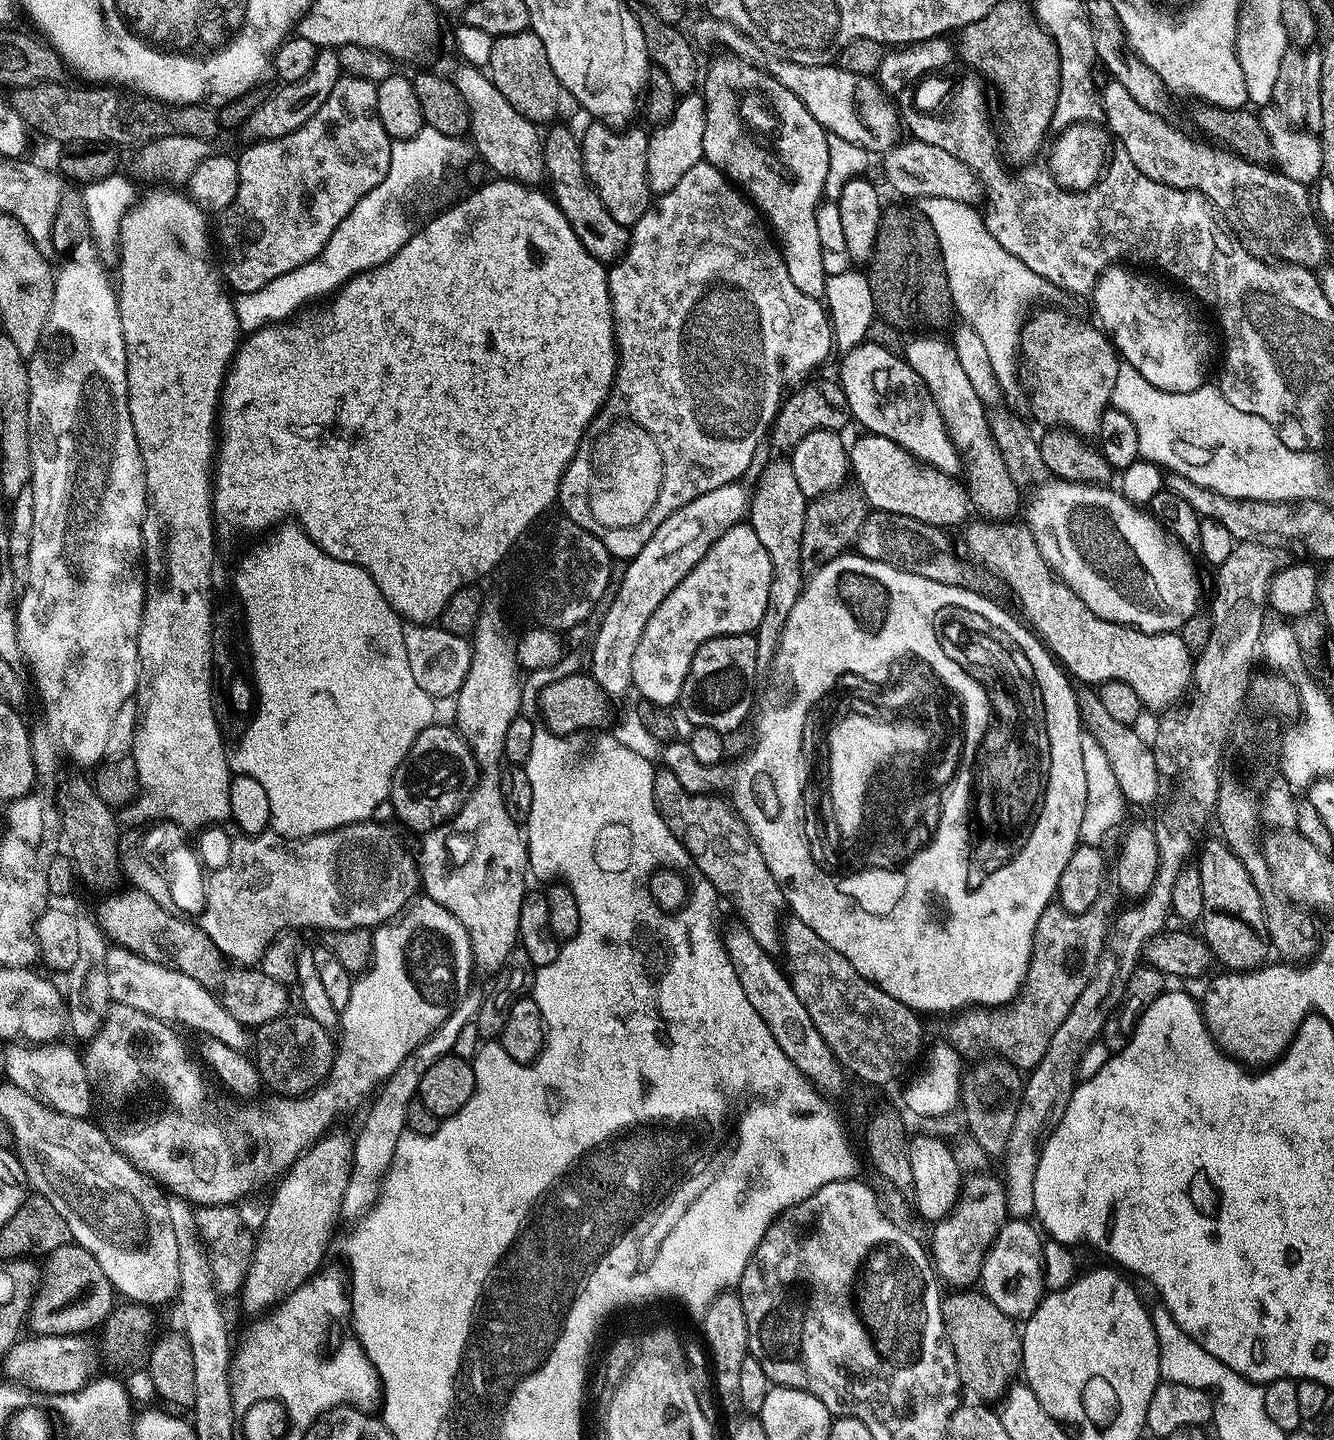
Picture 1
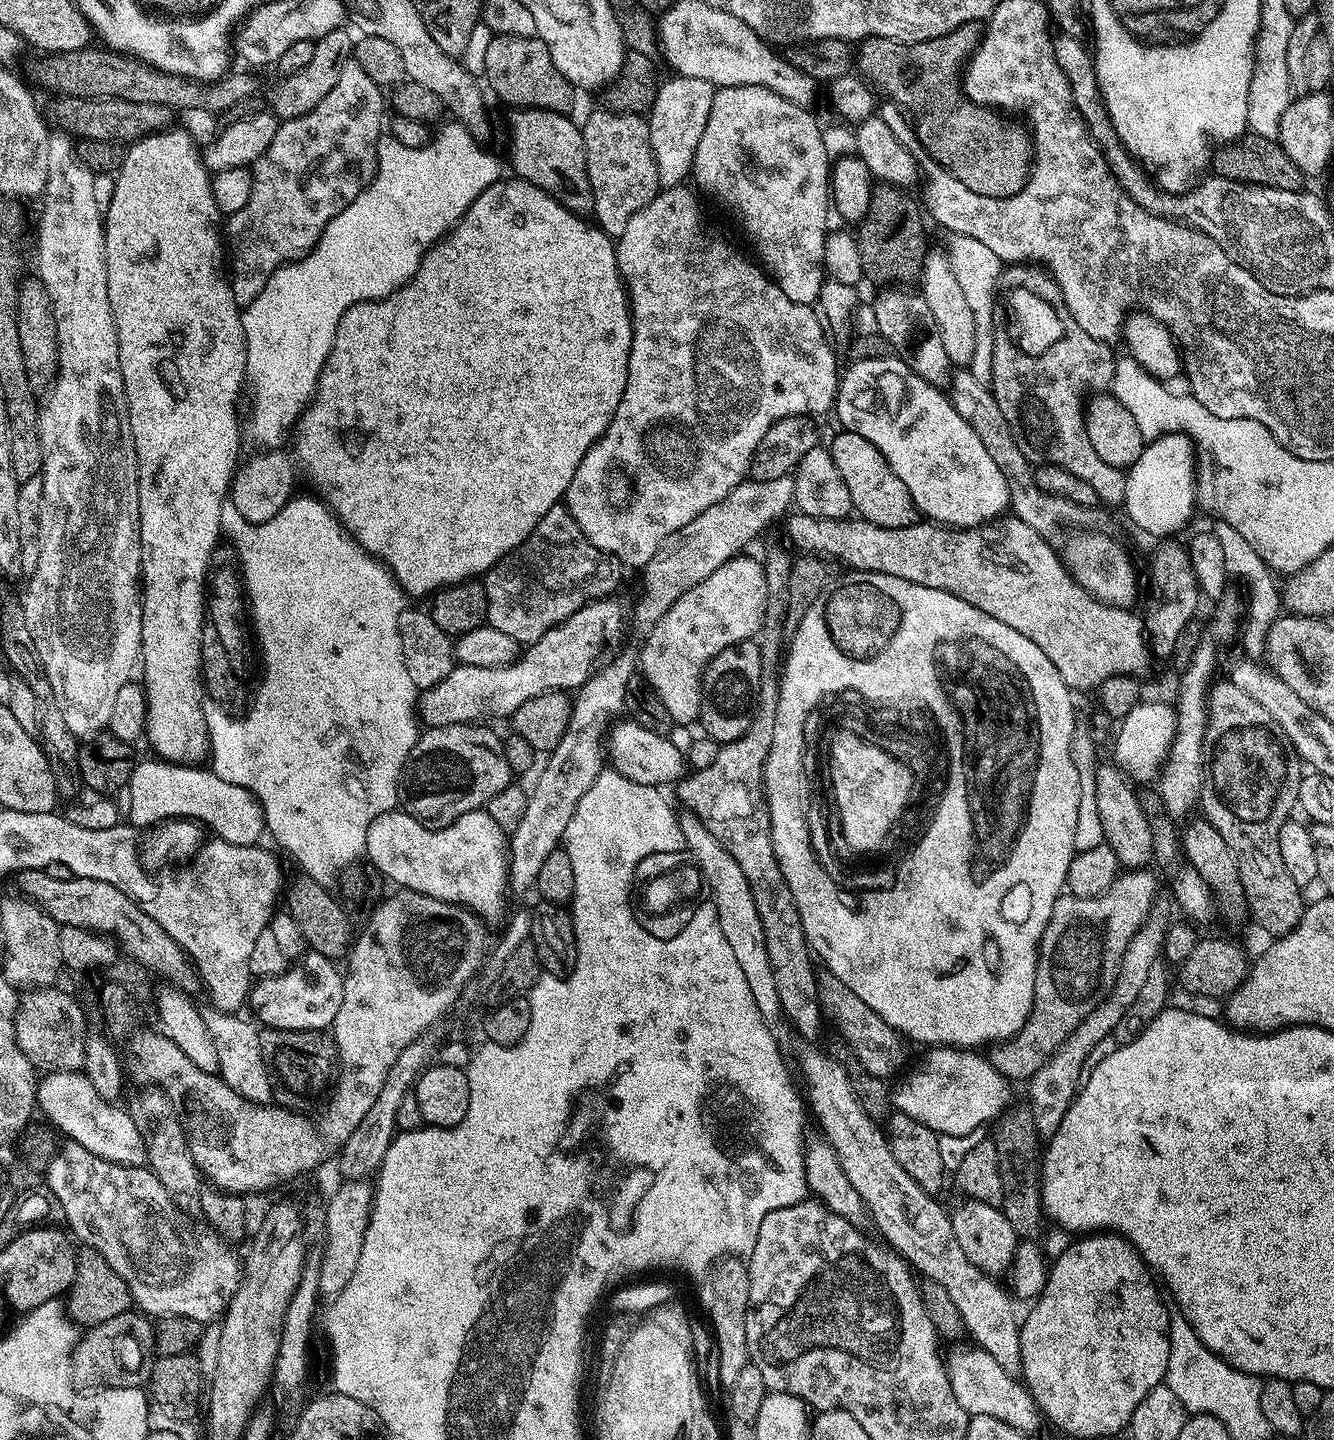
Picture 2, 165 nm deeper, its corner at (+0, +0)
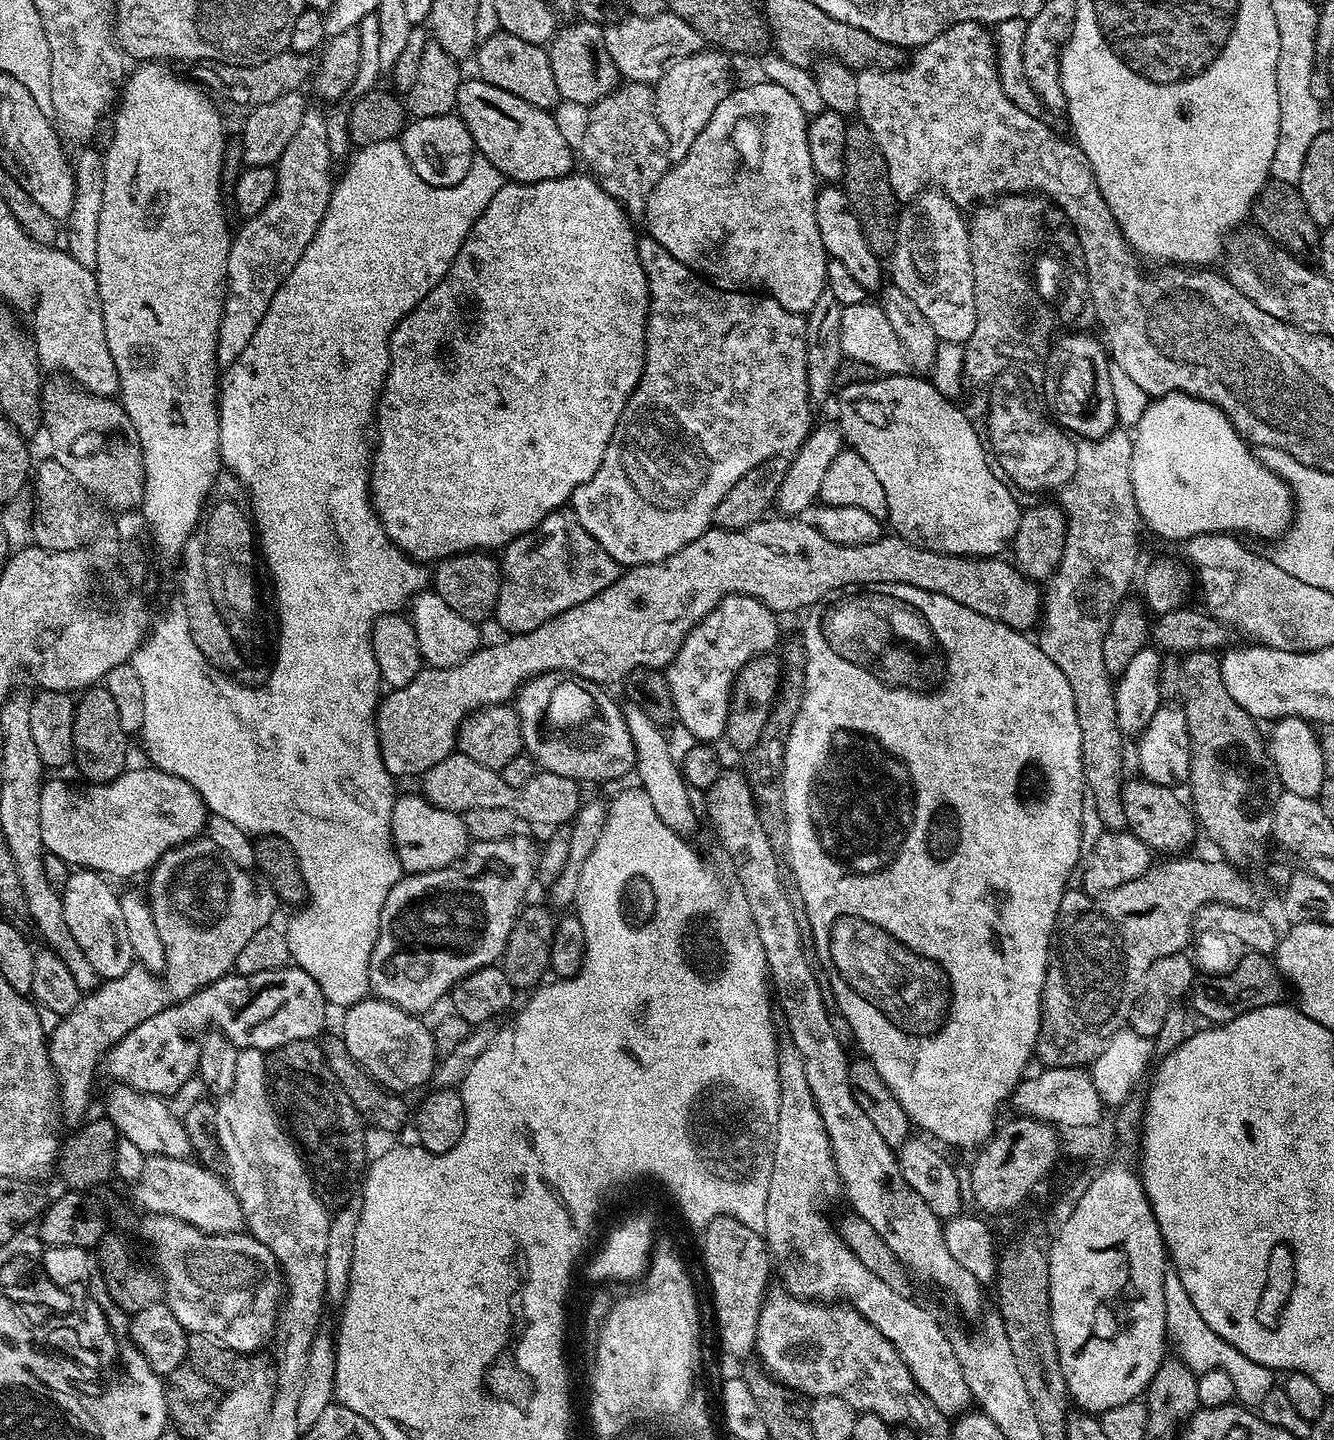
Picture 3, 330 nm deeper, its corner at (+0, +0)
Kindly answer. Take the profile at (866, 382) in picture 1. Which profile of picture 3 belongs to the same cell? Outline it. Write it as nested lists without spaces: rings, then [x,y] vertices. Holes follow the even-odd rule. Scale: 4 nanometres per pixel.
[[[916,374],[908,375],[881,375],[878,380],[860,380],[839,389],[838,427],[845,445],[862,454],[878,482],[882,482],[888,507],[886,520],[892,523],[891,531],[895,535],[919,548],[944,552],[947,556],[994,558],[1001,555],[1018,530],[1022,506],[1014,498],[1013,489],[993,468],[969,413],[967,416],[959,403],[942,395],[932,382]]]

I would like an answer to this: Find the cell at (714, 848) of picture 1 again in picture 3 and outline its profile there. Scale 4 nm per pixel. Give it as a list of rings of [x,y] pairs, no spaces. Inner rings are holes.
[[[728,770],[721,771],[721,774],[720,774],[720,777],[718,778],[718,780],[716,782],[714,782],[714,784],[712,786],[707,788],[706,796],[708,796],[708,816],[709,816],[710,819],[712,819],[713,826],[716,827],[716,836],[717,836],[718,839],[720,839],[721,846],[724,847],[726,851],[728,851],[728,856],[729,856],[730,859],[732,859],[733,866],[736,867],[736,876],[737,876],[738,879],[740,879],[740,888],[741,888],[741,890],[744,891],[745,898],[743,897],[743,899],[746,901],[746,907],[747,907],[747,910],[748,910],[748,915],[751,916],[752,923],[756,925],[756,937],[758,937],[760,939],[760,941],[762,942],[762,950],[766,954],[766,962],[768,963],[768,974],[769,974],[769,977],[770,977],[770,984],[771,984],[771,987],[774,989],[774,996],[775,996],[775,999],[778,1001],[779,1011],[780,1011],[780,1008],[781,1008],[782,1011],[784,1011],[784,1018],[788,1022],[788,1032],[789,1033],[787,1032],[787,1035],[790,1037],[792,1045],[794,1045],[794,1047],[798,1050],[798,1054],[802,1058],[802,1066],[806,1070],[806,1083],[808,1083],[809,1086],[810,1086],[810,1094],[814,1094],[814,1102],[818,1106],[818,1114],[822,1114],[822,1122],[826,1126],[826,1134],[830,1138],[830,1146],[832,1147],[832,1157],[834,1158],[834,1162],[836,1163],[836,1169],[838,1170],[838,1174],[840,1175],[840,1182],[841,1182],[841,1185],[842,1185],[842,1192],[843,1192],[843,1195],[845,1197],[848,1195],[848,1204],[849,1204],[850,1207],[852,1207],[852,1208],[849,1208],[849,1209],[851,1209],[851,1211],[853,1213],[855,1213],[855,1215],[861,1216],[862,1218],[866,1218],[866,1222],[870,1222],[870,1226],[874,1226],[874,1230],[878,1230],[878,1234],[882,1234],[882,1242],[886,1246],[890,1246],[890,1250],[894,1250],[894,1254],[898,1258],[898,1262],[902,1262],[904,1264],[905,1268],[908,1269],[909,1273],[911,1273],[911,1275],[913,1277],[915,1277],[915,1279],[916,1279],[916,1276],[917,1276],[917,1278],[920,1279],[920,1280],[929,1280],[929,1282],[932,1283],[932,1284],[937,1283],[942,1289],[950,1292],[956,1298],[956,1302],[960,1306],[962,1311],[964,1311],[968,1314],[978,1313],[979,1310],[980,1310],[980,1306],[984,1302],[984,1292],[983,1292],[983,1290],[985,1290],[985,1289],[982,1287],[982,1283],[978,1280],[978,1278],[973,1276],[973,1274],[968,1273],[966,1271],[966,1269],[964,1269],[962,1266],[960,1266],[958,1264],[958,1262],[956,1262],[954,1260],[953,1255],[950,1254],[950,1252],[947,1250],[946,1242],[944,1241],[944,1230],[943,1230],[943,1227],[942,1227],[942,1221],[941,1221],[940,1217],[936,1216],[934,1214],[934,1210],[930,1210],[930,1206],[926,1206],[926,1202],[922,1202],[922,1198],[918,1198],[918,1190],[914,1190],[914,1186],[910,1186],[910,1182],[906,1182],[906,1178],[902,1178],[902,1170],[900,1169],[900,1167],[898,1166],[898,1162],[896,1161],[896,1152],[893,1150],[893,1148],[888,1143],[886,1143],[884,1141],[884,1139],[882,1138],[882,1134],[878,1134],[878,1129],[875,1128],[874,1122],[870,1122],[870,1118],[866,1118],[866,1113],[862,1111],[862,1106],[858,1106],[858,1102],[854,1102],[854,1094],[850,1090],[850,1082],[848,1081],[848,1065],[850,1063],[850,1056],[847,1056],[847,1054],[844,1053],[842,1049],[840,1049],[840,1040],[839,1040],[838,1037],[836,1037],[836,1028],[835,1028],[834,1025],[832,1025],[831,1018],[828,1017],[828,1004],[829,1004],[829,1001],[826,999],[826,996],[825,996],[826,1001],[824,1001],[824,996],[823,996],[822,993],[820,993],[821,981],[818,979],[817,973],[812,972],[810,970],[810,966],[806,966],[806,954],[802,950],[802,938],[798,938],[798,922],[794,922],[794,914],[790,910],[790,902],[788,901],[788,888],[786,887],[786,883],[784,884],[783,878],[780,877],[780,864],[781,864],[781,868],[782,868],[782,862],[781,862],[781,859],[780,859],[780,862],[779,862],[779,860],[776,858],[776,856],[778,856],[778,850],[776,848],[770,846],[770,838],[766,838],[766,830],[764,830],[762,828],[762,822],[760,821],[760,815],[758,814],[758,810],[756,809],[756,799],[755,799],[755,797],[752,796],[751,786],[748,784],[747,777],[745,777],[743,771],[740,771],[740,770],[737,770],[737,772],[728,772]]]

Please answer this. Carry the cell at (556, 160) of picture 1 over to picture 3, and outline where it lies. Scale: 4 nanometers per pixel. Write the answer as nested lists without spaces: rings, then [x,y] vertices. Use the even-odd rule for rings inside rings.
[[[464,78],[458,86],[455,111],[470,130],[477,153],[494,162],[505,181],[533,184],[560,180],[573,171],[573,145],[568,145],[549,109],[522,102],[522,98],[514,98],[514,94],[506,94],[506,90],[498,90],[498,86],[490,86],[485,80]]]

